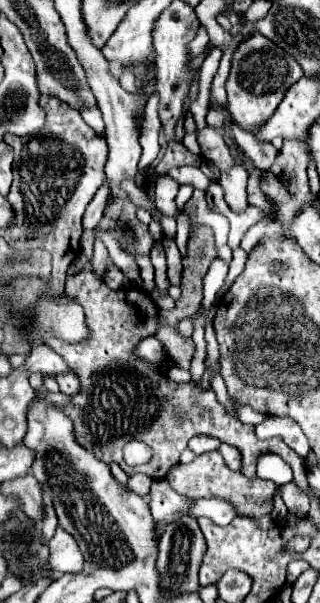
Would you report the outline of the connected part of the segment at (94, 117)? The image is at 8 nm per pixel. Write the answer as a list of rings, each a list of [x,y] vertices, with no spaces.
[[[82,109],[80,111],[82,113],[82,119],[92,127],[92,129],[96,129],[96,135],[100,135],[100,137],[104,137],[104,121],[102,121],[102,113],[98,111],[98,109]]]

